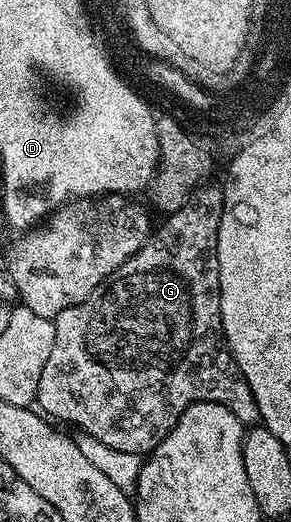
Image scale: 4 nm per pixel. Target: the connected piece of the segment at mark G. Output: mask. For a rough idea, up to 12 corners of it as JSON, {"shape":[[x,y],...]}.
{"shape":[[220,183],[55,317],[35,401],[140,457],[255,394],[221,330]]}

